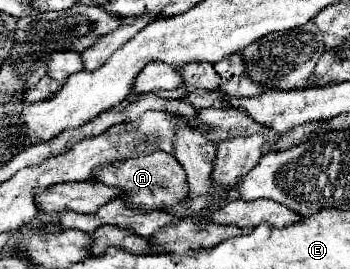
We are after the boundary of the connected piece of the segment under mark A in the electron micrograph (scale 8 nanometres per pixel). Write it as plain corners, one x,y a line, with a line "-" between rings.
155,151
143,157
131,157
129,161
115,161
115,165
99,165
95,169
97,183
121,189
121,199
125,205
137,205
141,209
163,209
167,205
175,205
183,197
187,197
187,177
179,161
171,153

